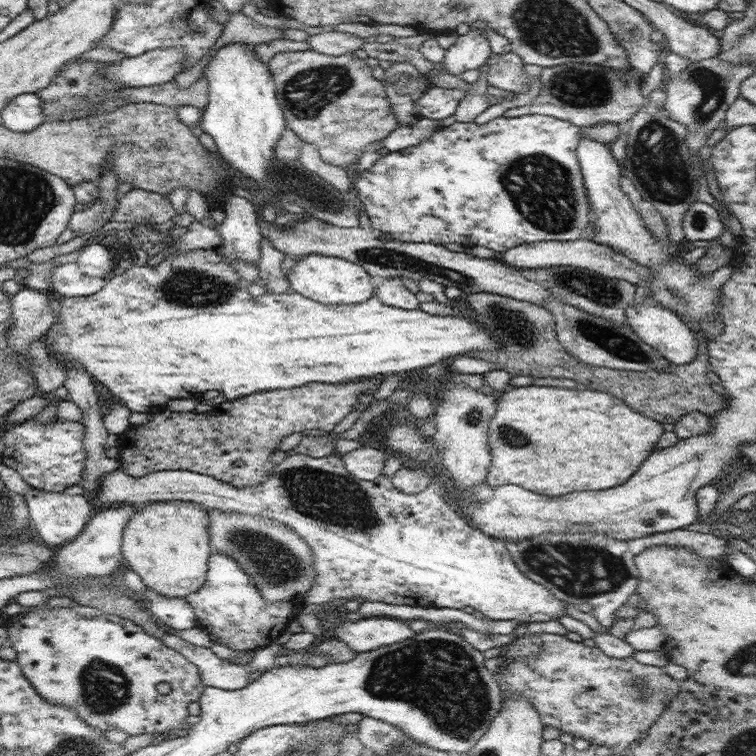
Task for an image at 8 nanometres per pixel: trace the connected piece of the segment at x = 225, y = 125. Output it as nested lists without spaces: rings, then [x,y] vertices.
[[[226,44],[214,53],[203,70],[208,80],[208,105],[202,109],[200,126],[214,139],[217,153],[246,176],[254,178],[256,185],[269,202],[277,202],[272,180],[268,178],[274,147],[286,128],[284,114],[276,96],[275,82],[269,66],[260,61],[254,47],[246,44]]]

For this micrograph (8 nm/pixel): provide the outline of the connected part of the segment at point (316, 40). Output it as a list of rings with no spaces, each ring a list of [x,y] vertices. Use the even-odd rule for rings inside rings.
[[[335,30],[311,35],[308,42],[310,50],[330,56],[354,53],[358,49],[363,49],[365,44],[361,36]]]

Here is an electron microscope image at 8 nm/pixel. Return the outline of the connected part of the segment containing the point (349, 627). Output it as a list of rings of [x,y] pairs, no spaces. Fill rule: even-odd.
[[[364,617],[354,622],[345,620],[334,629],[335,638],[357,653],[405,641],[414,633],[406,621],[392,617]]]

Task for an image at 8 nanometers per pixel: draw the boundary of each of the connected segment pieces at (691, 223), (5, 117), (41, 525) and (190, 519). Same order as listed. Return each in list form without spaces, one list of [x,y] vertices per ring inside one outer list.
[[[696,201],[688,207],[683,224],[686,239],[692,241],[720,238],[725,228],[720,212],[702,201]]]
[[[26,93],[10,100],[1,113],[3,126],[14,132],[32,132],[44,123],[44,108],[38,93]]]
[[[30,488],[23,494],[29,510],[31,524],[36,528],[38,536],[46,544],[58,546],[76,539],[86,527],[88,520],[92,518],[92,506],[88,504],[85,495],[69,496],[63,492],[49,492],[41,489]]]
[[[158,501],[144,504],[128,522],[123,534],[125,567],[138,573],[143,584],[167,598],[186,598],[206,580],[212,546],[207,530],[208,514],[191,501]]]

